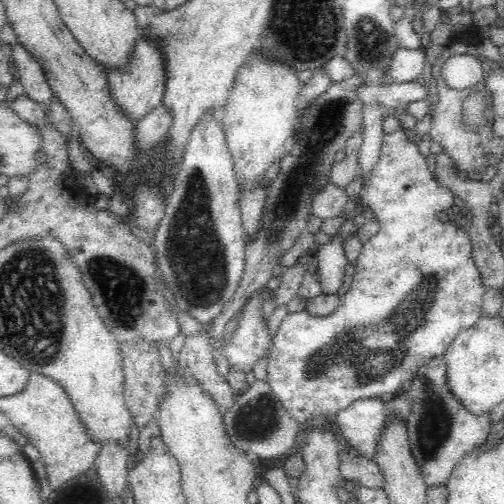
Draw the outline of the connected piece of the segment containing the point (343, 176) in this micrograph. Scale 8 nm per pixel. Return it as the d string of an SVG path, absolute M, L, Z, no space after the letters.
M363 131L356 133L345 146L346 156L341 161L336 161L331 168L332 184L346 191L347 186L358 176L360 167L358 167L358 152L362 144Z

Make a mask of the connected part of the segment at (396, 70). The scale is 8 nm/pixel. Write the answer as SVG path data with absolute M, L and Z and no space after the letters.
M398 48L387 68L387 76L392 83L414 81L426 65L425 56L422 49Z

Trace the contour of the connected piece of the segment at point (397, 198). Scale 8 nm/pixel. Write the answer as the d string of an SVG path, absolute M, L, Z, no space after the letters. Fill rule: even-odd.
M398 127L391 134L383 135L380 160L375 164L367 185L361 190L361 200L364 205L370 206L376 219L380 223L379 231L363 244L360 256L353 264L355 274L353 281L347 292L340 297L340 306L328 314L328 316L312 316L308 311L288 313L280 323L278 330L273 336L273 345L267 358L267 383L270 385L278 400L282 402L288 414L302 426L302 430L312 425L322 423L334 424L334 416L338 411L346 410L355 400L371 399L374 397L391 397L401 393L418 369L428 359L442 355L449 344L458 336L462 329L474 327L483 315L483 296L485 293L482 286L480 273L474 264L473 249L469 241L469 234L465 228L460 227L454 221L441 222L436 219L436 215L450 206L454 199L454 194L450 193L446 187L432 178L426 164L426 153L419 149L418 143L413 139L410 130Z

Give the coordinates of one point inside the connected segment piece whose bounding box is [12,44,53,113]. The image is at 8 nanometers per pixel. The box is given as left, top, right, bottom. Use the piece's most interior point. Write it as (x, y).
(35, 87)

